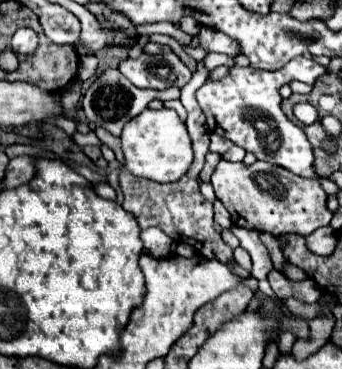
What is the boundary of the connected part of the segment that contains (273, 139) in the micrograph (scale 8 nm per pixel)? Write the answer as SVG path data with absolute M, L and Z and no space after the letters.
M302 55L292 59L284 69L272 73L260 73L252 67L232 67L226 77L218 81L206 81L196 91L196 99L208 119L208 127L212 133L230 139L248 153L254 153L258 161L280 165L306 179L318 179L320 175L316 175L314 171L314 149L308 143L302 127L294 125L284 115L280 107L280 87L292 81L314 83L324 73L326 67Z

